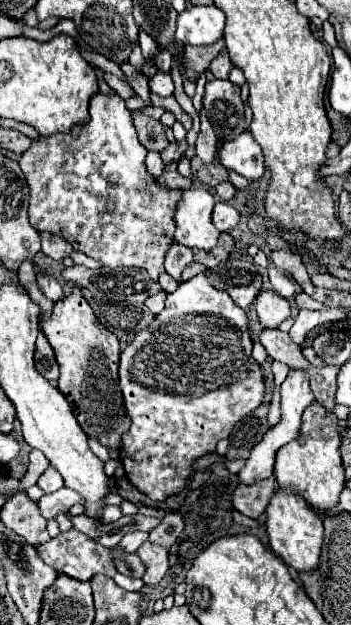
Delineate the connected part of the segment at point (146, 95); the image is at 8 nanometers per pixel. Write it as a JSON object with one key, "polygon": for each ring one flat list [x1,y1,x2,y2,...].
{"polygon":[[141,75,141,79,129,79,131,87,135,89,135,93,143,99,143,101,151,101,151,91,149,91,149,85,147,85,147,77]]}

